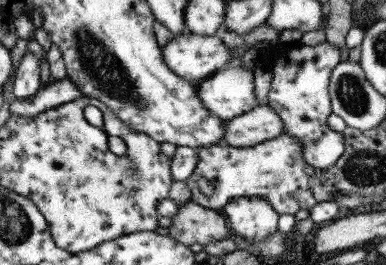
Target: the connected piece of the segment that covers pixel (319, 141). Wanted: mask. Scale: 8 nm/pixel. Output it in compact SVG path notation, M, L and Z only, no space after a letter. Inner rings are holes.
M277 42L259 51L262 52L259 68L270 70L274 76L266 104L282 118L282 133L294 136L302 144L304 158L310 166L320 170L332 168L346 150L344 135L332 130L326 121L332 114L329 80L334 67L341 62L340 49L328 42L315 46L294 43L285 52Z

